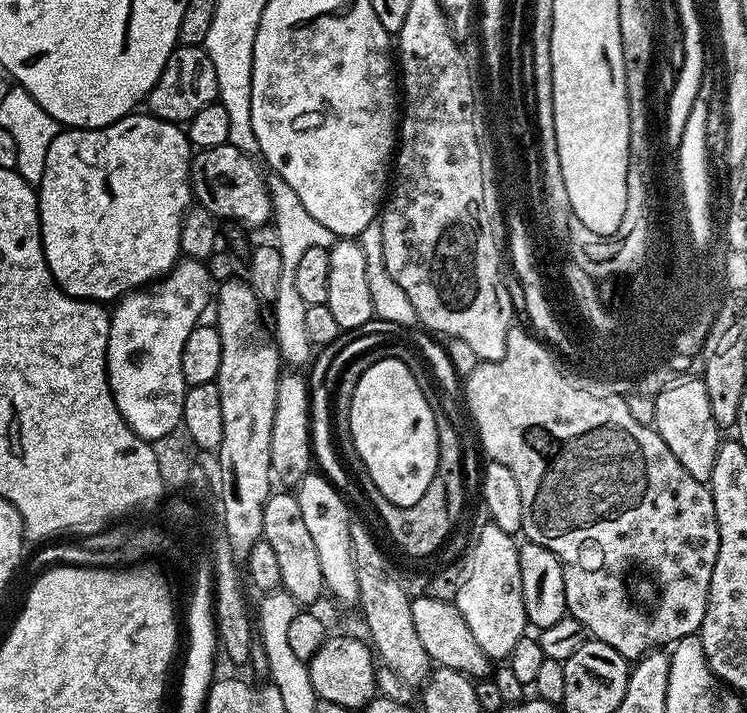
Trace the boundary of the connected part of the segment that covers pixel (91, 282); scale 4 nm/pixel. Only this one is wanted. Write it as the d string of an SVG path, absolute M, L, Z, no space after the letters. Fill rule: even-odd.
M137 110L131 116L124 116L105 128L70 128L61 130L50 142L50 150L46 150L46 170L42 174L42 182L38 185L40 201L40 237L44 239L44 257L62 291L69 296L91 298L97 302L119 301L121 296L128 295L165 276L172 265L181 259L180 227L182 218L194 203L192 194L192 157L194 149L188 140L188 133L181 125L163 120L144 110Z

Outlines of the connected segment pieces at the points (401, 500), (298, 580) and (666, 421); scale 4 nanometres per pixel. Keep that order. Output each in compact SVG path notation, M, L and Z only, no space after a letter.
M390 357L376 362L358 379L346 427L374 486L396 506L414 506L438 470L440 426L437 409L426 402L422 386L404 360Z
M276 490L268 497L262 510L263 539L270 542L274 555L278 558L278 567L282 578L280 588L295 598L297 605L312 606L326 589L322 578L322 566L318 563L318 550L310 535L310 529L302 519L302 506L298 506L298 498L288 490Z
M703 379L684 380L681 384L672 384L660 393L655 393L656 422L655 430L670 446L670 454L682 462L692 477L705 482L711 481L714 470L714 458L722 443L722 429L714 422L714 414L710 410L710 398L706 395Z

